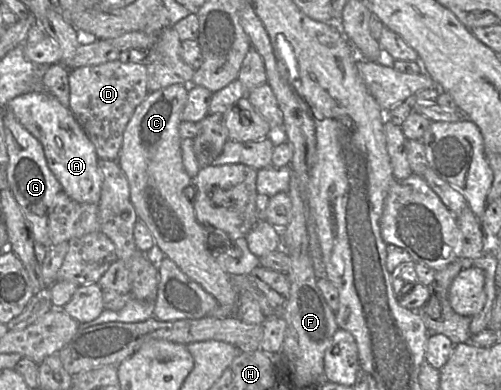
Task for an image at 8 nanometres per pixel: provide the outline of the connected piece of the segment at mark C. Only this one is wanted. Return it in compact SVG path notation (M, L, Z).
M173 84L149 93L136 107L125 127L116 161L128 180L130 199L137 217L149 229L155 244L188 277L211 294L220 306L230 308L231 315L234 315L238 293L230 275L221 269L209 251L209 232L198 222L187 194L192 178L183 165L179 126L183 121L188 89L189 86Z

